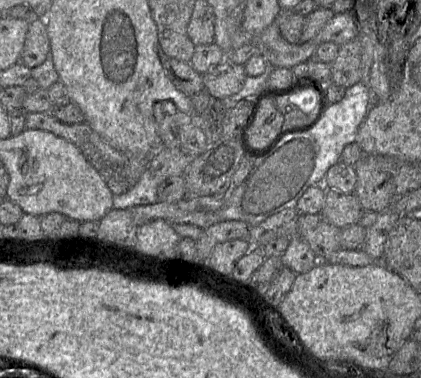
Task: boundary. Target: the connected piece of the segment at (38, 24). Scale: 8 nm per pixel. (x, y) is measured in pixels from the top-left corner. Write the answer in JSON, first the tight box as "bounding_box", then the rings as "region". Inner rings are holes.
{"bounding_box":[20,17,50,69],"region":[[[36,17],[29,22],[20,63],[32,69],[46,60],[50,53],[50,41],[44,18]]]}

